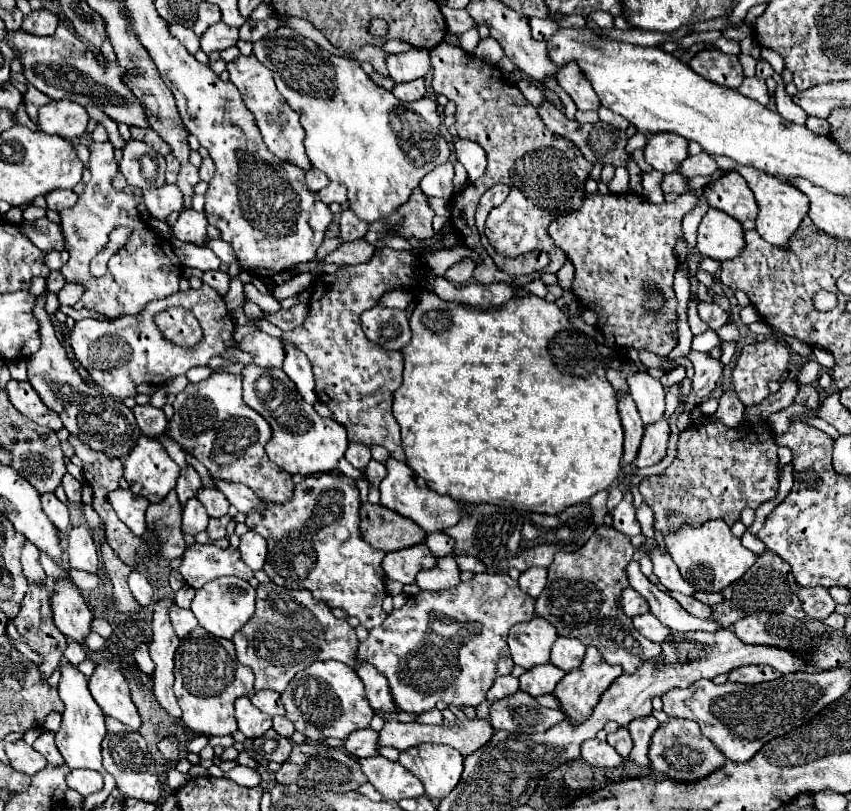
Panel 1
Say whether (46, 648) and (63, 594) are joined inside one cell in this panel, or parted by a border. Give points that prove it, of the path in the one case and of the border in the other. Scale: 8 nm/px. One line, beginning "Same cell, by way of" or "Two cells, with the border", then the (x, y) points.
Two cells, with the border (51, 582), (53, 584), (53, 595), (51, 596), (50, 603), (54, 623), (56, 624), (56, 627), (58, 627), (58, 629), (67, 637), (68, 641)

